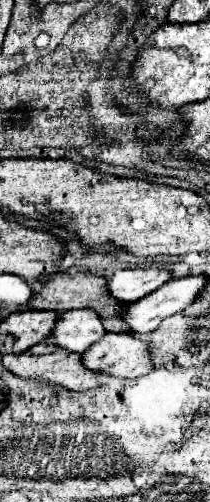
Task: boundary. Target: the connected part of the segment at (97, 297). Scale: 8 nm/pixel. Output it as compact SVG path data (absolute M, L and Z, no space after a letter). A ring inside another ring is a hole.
M58 273L54 277L46 277L46 281L40 281L40 289L34 291L34 301L30 301L30 309L38 311L72 311L72 309L94 309L98 317L102 317L102 325L110 333L128 333L126 323L120 317L120 307L124 305L116 301L108 289L106 289L106 279L92 275L92 273Z

